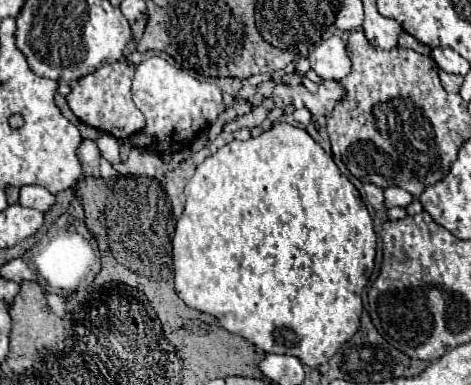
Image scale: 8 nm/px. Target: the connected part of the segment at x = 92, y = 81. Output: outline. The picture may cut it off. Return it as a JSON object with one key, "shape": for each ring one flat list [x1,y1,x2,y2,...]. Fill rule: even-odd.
{"shape":[[116,61,112,65,100,67,96,73,82,77,72,85,72,91,66,95,68,107,72,113,86,125,106,131,116,139,128,139,130,135,144,129,144,115,136,109,130,95,130,85,134,77,134,67,126,61]]}

